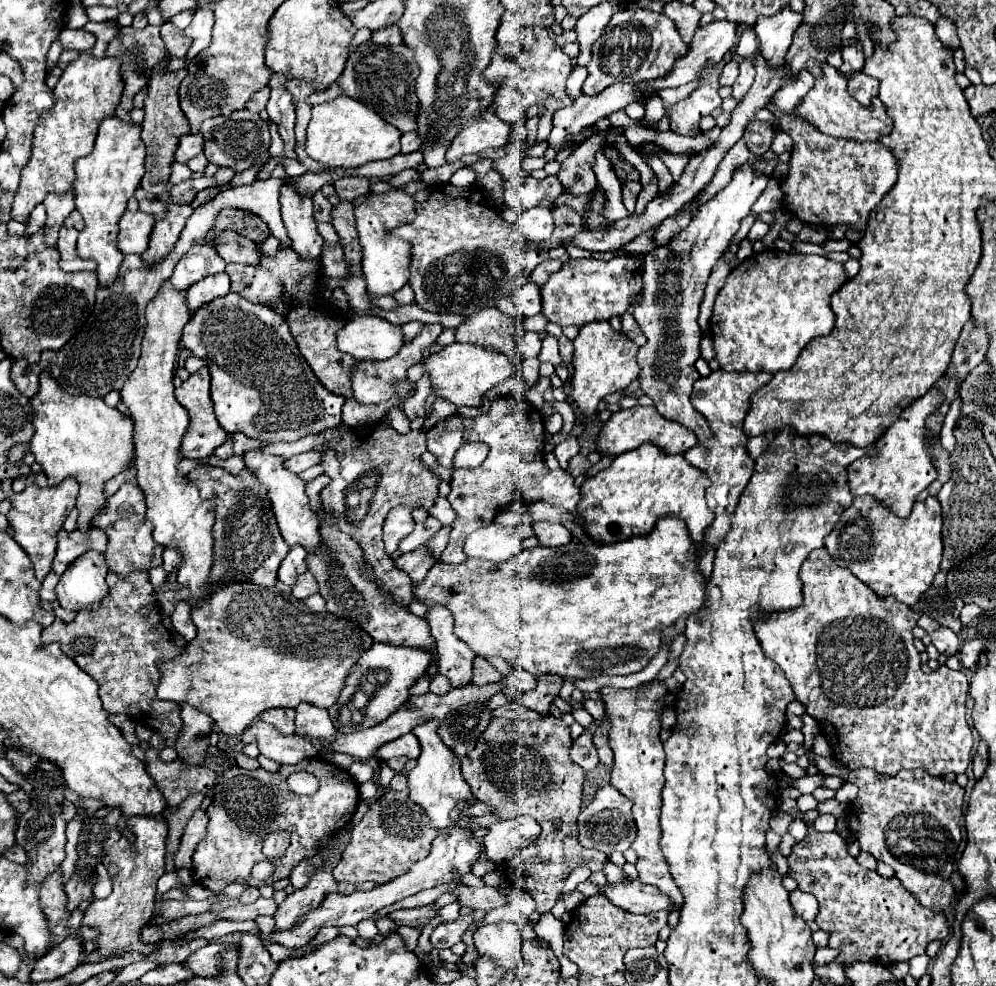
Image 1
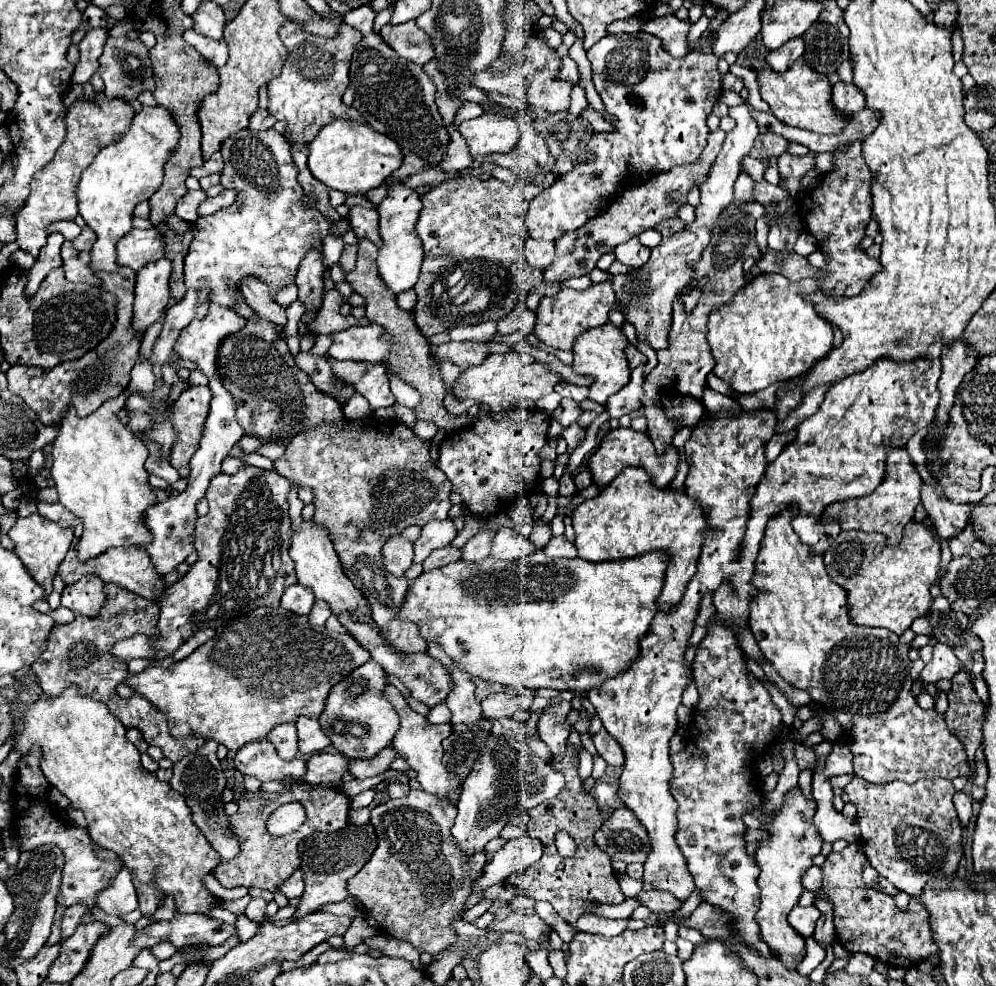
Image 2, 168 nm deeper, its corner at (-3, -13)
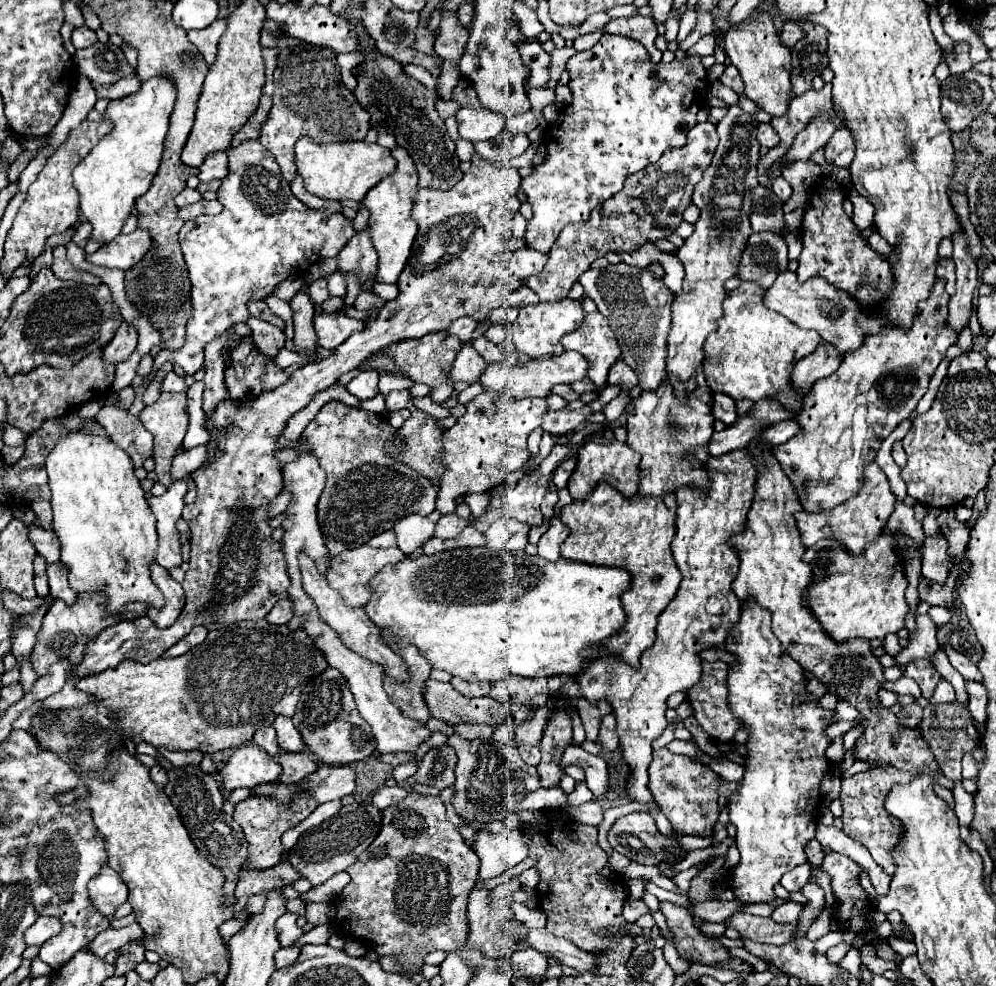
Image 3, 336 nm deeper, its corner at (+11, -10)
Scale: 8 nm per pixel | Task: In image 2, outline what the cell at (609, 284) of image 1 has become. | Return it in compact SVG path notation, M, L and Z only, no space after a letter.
M605 280L599 284L591 284L587 290L561 288L555 296L543 296L537 308L537 328L535 336L543 340L551 348L571 350L575 338L593 326L603 326L609 322L609 312L615 306L615 290L613 282Z

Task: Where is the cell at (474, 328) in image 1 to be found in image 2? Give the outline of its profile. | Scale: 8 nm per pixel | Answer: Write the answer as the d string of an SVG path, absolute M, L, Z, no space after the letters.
M445 342L441 346L433 346L431 354L437 360L451 360L463 368L481 364L489 356L489 350L483 342Z

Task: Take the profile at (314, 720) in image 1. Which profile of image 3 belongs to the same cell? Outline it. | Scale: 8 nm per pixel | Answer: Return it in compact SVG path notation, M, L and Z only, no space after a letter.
M277 717L273 721L273 727L277 731L277 739L279 739L279 747L283 751L289 751L289 753L297 753L297 751L303 751L305 749L305 743L299 735L299 731L293 727L291 719L289 717Z

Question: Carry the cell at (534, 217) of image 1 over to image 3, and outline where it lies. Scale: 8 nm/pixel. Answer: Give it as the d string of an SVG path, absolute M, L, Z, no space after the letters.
M523 247L515 251L515 255L507 261L507 267L517 279L525 281L531 275L541 273L545 263L547 263L547 255L541 255L539 251L533 251L531 247Z

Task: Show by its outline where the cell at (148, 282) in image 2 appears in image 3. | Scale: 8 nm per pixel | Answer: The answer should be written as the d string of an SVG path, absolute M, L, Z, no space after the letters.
M123 323L119 327L119 331L115 333L115 337L109 341L109 345L103 349L103 357L105 357L105 361L117 365L117 363L129 359L129 355L135 351L135 347L137 347L137 331L131 325Z

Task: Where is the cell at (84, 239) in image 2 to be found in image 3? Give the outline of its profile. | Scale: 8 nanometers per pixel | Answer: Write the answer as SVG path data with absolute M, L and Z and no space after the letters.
M85 221L85 223L79 223L79 225L77 225L77 233L75 233L75 237L73 237L73 243L79 245L79 247L85 247L87 241L89 241L89 237L91 237L91 227L89 227L89 223L87 223L87 221Z

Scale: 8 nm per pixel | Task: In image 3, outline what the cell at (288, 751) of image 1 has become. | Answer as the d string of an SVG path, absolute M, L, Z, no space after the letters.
M245 743L239 749L233 751L227 765L219 771L221 783L227 791L239 789L239 787L255 787L261 783L277 781L281 773L281 767L277 759L267 755L261 747L253 743Z

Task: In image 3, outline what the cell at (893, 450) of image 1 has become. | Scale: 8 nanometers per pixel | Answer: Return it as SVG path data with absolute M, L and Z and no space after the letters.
M873 461L865 467L863 487L849 501L837 505L829 513L827 511L817 511L817 513L801 511L795 517L797 517L797 527L801 531L801 539L803 539L805 547L811 547L819 539L837 539L841 545L845 545L845 549L851 555L861 555L865 545L881 535L881 531L887 525L887 519L893 513L893 509L895 509L895 495L889 489L889 481L887 481L885 473Z

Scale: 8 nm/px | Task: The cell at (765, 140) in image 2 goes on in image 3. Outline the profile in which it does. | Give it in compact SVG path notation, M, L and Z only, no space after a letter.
M761 123L759 125L759 135L757 137L759 137L759 143L765 145L765 147L779 145L779 137L777 137L777 133L773 131L773 127L769 123Z

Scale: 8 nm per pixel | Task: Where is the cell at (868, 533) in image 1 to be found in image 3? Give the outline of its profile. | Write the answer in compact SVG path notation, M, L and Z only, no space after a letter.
M889 533L879 535L859 557L847 553L835 539L825 539L809 547L803 559L811 565L811 581L803 591L805 607L811 609L835 643L855 637L883 641L885 635L905 627L905 615L909 611L905 601L907 579Z

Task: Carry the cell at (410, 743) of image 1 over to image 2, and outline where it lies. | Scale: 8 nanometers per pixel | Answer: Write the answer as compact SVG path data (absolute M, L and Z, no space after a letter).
M387 746L385 750L379 752L379 756L375 758L367 758L367 760L353 760L349 766L349 772L355 778L369 778L369 776L377 776L383 774L385 770L389 770L391 762L399 758L399 754L395 754L395 750L391 746Z

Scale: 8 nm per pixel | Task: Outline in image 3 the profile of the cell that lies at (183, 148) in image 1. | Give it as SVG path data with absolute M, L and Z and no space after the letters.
M225 153L207 155L207 159L199 167L199 179L205 183L213 179L225 179L225 175L227 175L227 155Z

